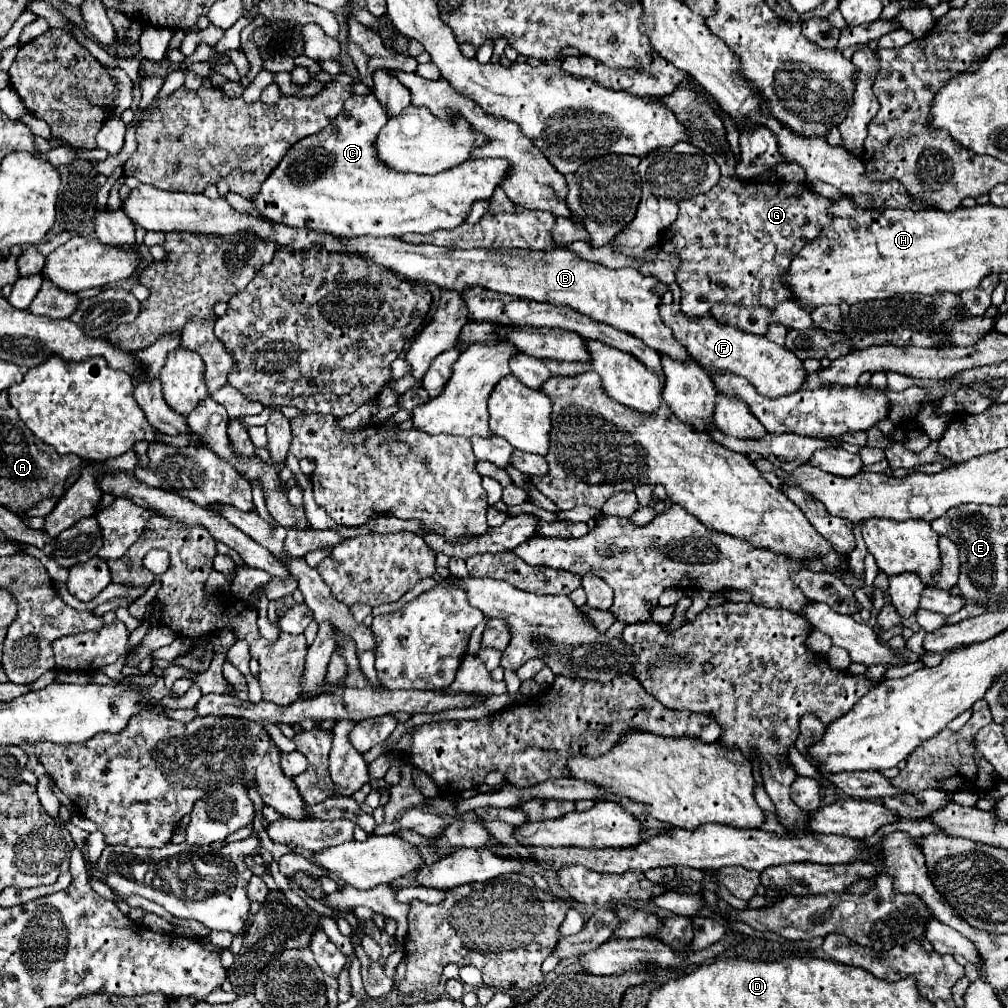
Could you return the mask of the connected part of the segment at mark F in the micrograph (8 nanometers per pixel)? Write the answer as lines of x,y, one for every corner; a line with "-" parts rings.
662,305
660,307
660,317
670,325
674,337
690,349
690,355
696,361
702,361
702,365
710,365
710,369
718,371
728,371
734,375
740,375
750,381
758,389
758,393
766,397
778,397
786,395
792,391
798,391
802,381
804,381
804,367
798,357
794,357
792,351
786,347
780,347
772,341
768,341
764,335
754,335
740,331
730,325
722,325
716,317
686,317
678,305

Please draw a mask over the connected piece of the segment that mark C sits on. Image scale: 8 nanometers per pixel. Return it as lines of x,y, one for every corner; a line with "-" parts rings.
352,95
328,129
304,137
302,141
298,141
298,145
294,145
286,153
286,157
280,161
274,173
270,173
270,177
262,183
260,193
250,199
254,209
266,219
292,227
310,227
338,237
358,237
358,235
402,237
406,233
432,233
436,229
458,227
468,217
472,203
476,199
490,199
496,185
500,185
502,177
508,171
504,159
470,159
454,169
446,169
436,175
390,171
388,167
382,165
374,149
374,139
378,131
386,125
386,121
388,121
386,109
382,109
380,101
374,95
366,97

